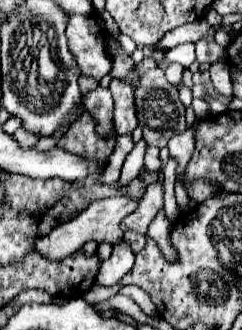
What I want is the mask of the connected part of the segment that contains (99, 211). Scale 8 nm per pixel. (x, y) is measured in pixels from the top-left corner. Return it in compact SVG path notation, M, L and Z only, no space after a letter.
M110 197L110 199L98 199L94 201L86 211L82 211L80 215L76 215L74 219L58 225L54 231L50 231L48 235L40 237L38 243L36 243L36 249L38 253L44 257L44 259L50 259L50 261L58 261L58 259L66 259L68 255L76 253L84 243L88 241L96 241L96 243L102 243L102 241L108 241L108 243L116 243L124 237L124 231L120 229L120 223L126 215L130 215L138 205L132 201L132 199L122 199L122 197Z

